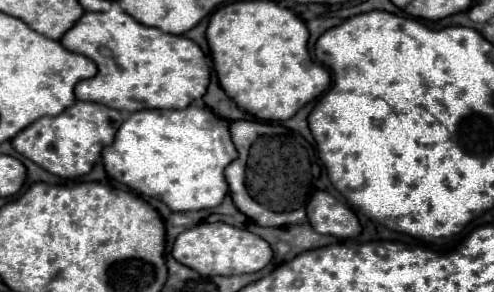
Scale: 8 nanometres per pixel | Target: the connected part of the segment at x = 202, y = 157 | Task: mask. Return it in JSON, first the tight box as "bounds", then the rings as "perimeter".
{"bounds":[103,105,237,211],"perimeter":[[[197,105],[181,111],[135,111],[119,127],[115,141],[103,149],[109,177],[141,195],[161,199],[173,211],[199,211],[221,205],[229,191],[223,169],[235,159],[237,149],[229,135],[229,121]]]}

